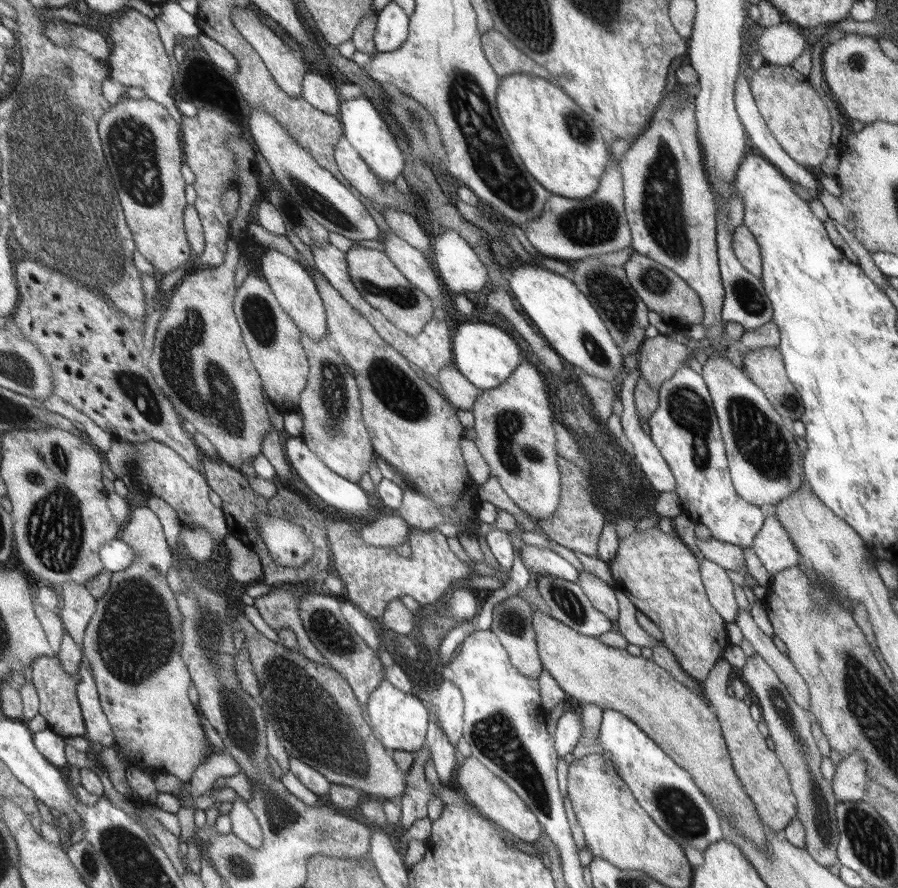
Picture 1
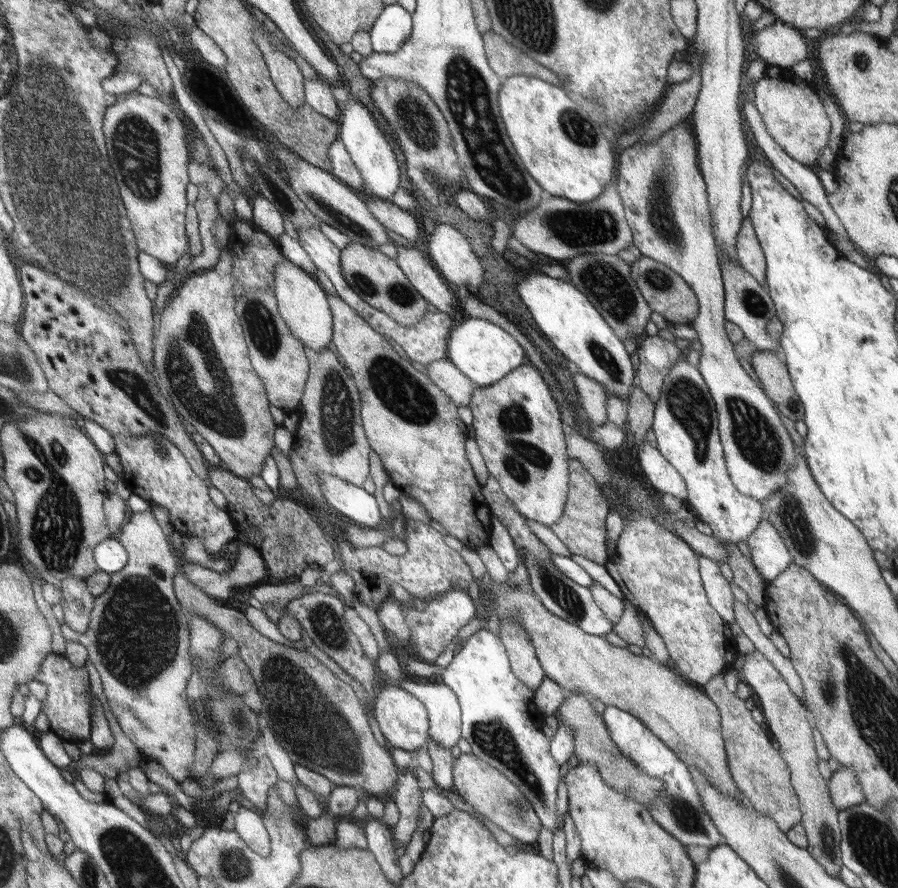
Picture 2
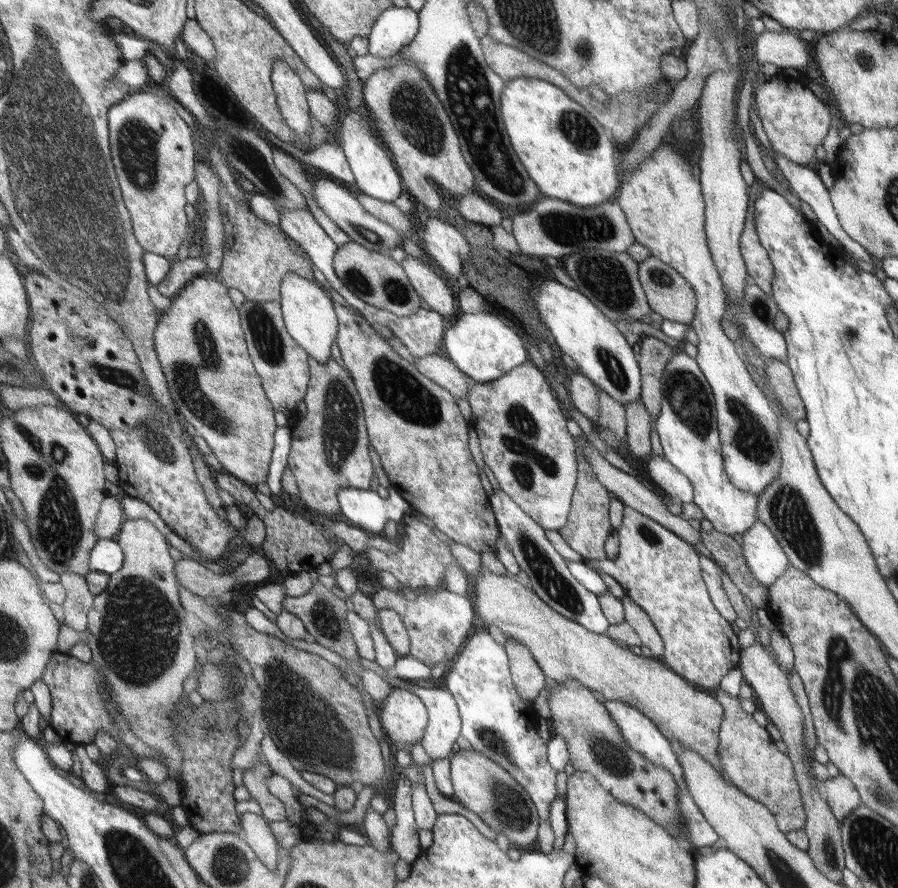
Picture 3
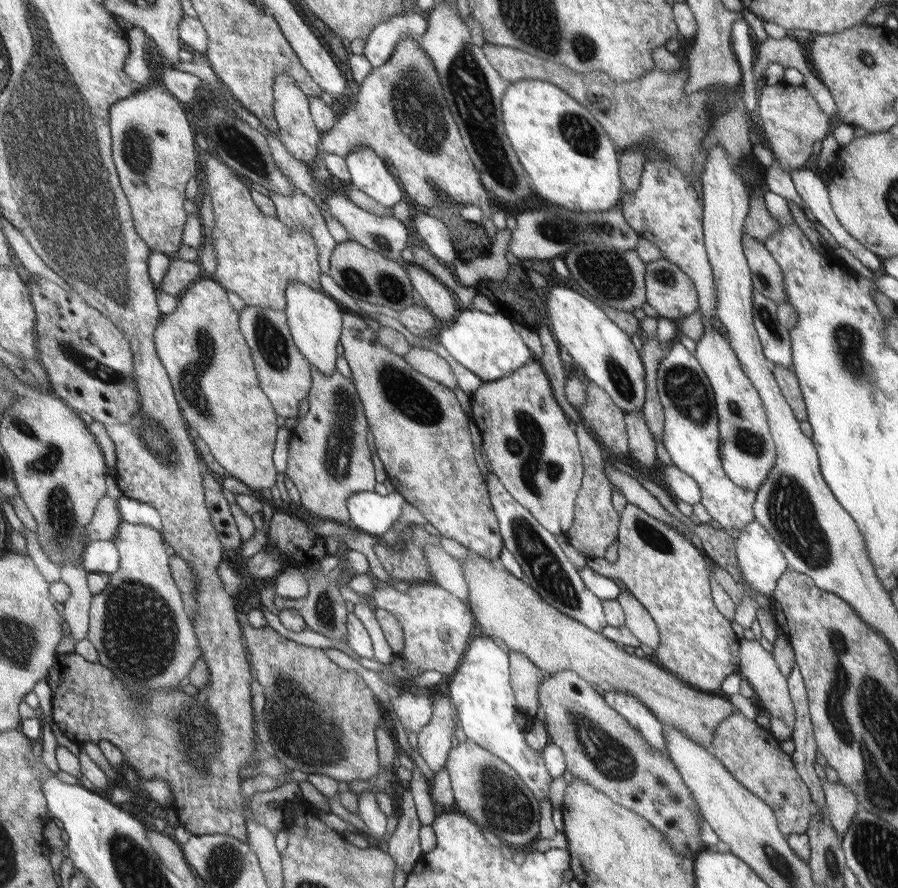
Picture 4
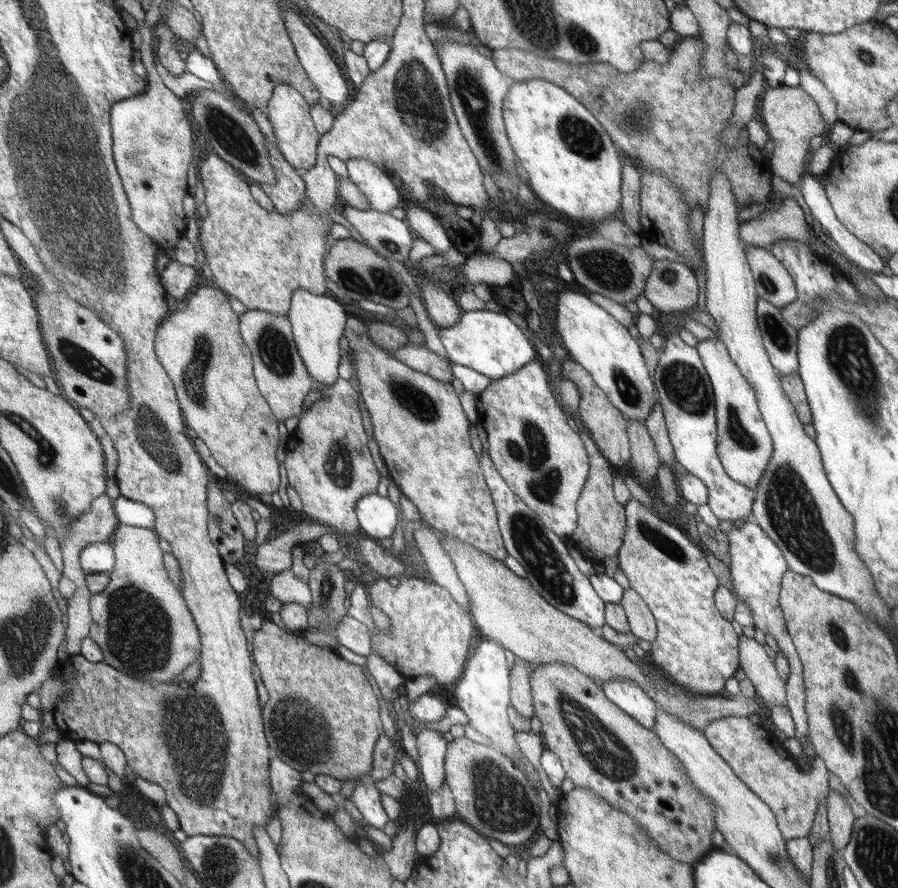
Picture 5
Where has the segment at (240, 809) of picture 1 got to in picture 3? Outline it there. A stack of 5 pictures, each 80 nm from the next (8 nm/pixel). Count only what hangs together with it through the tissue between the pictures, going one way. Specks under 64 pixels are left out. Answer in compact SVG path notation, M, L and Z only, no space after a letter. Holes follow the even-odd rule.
M245 812L239 816L239 821L242 828L240 835L254 851L255 856L268 869L273 870L277 867L277 858L281 852L266 820L257 814Z

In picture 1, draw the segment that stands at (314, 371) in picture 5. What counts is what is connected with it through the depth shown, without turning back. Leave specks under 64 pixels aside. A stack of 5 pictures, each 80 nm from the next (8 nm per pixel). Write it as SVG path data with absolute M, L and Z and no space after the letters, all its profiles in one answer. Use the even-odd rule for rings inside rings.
M262 247L260 274L270 286L271 293L278 304L285 310L291 321L298 326L301 334L310 339L322 339L327 333L326 306L318 293L318 288L313 284L309 274L291 258L283 256L277 250Z

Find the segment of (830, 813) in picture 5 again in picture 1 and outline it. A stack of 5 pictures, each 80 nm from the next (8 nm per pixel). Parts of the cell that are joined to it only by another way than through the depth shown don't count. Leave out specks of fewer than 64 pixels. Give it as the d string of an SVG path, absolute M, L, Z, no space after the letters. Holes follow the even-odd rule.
M851 751L840 759L831 781L836 802L855 802L864 800L869 785L865 776L865 761L859 751Z

